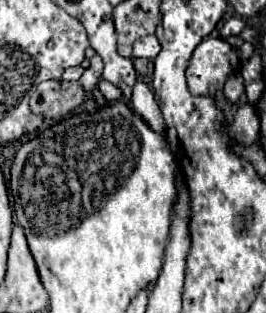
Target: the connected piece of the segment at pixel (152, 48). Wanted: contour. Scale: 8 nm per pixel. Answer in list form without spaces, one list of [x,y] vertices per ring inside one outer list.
[[[145,36],[145,38],[137,40],[135,46],[133,46],[133,54],[135,54],[137,58],[155,60],[159,52],[161,52],[161,44],[159,44],[157,36]]]

